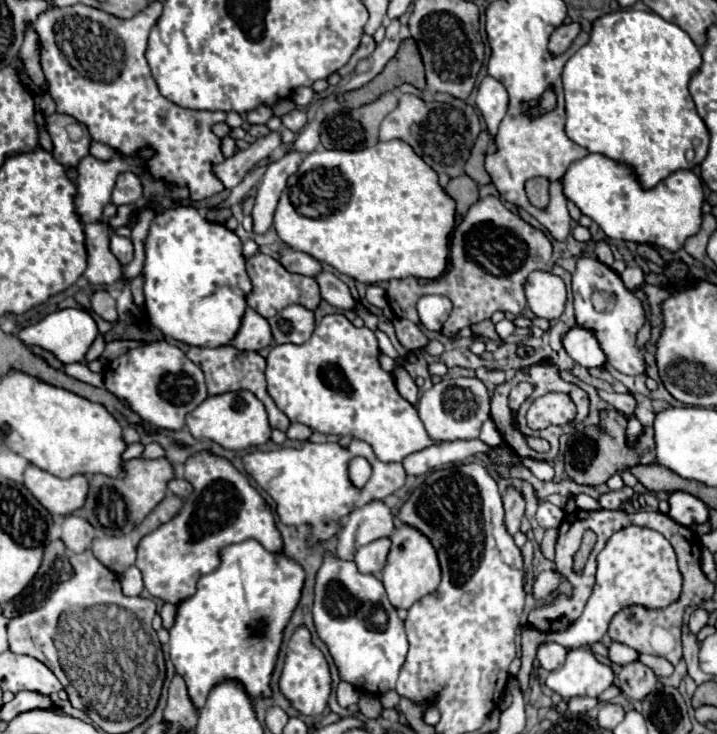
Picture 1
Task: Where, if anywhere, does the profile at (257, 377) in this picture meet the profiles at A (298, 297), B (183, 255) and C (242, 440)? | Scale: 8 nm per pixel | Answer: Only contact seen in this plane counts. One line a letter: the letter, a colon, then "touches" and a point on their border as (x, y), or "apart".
A: apart
B: touches (210, 347)
C: touches (254, 395)

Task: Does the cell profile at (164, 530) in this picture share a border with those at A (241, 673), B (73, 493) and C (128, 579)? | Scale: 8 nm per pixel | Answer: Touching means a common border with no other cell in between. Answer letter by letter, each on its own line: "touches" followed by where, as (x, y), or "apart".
A: touches (220, 561)
B: apart
C: touches (141, 574)

